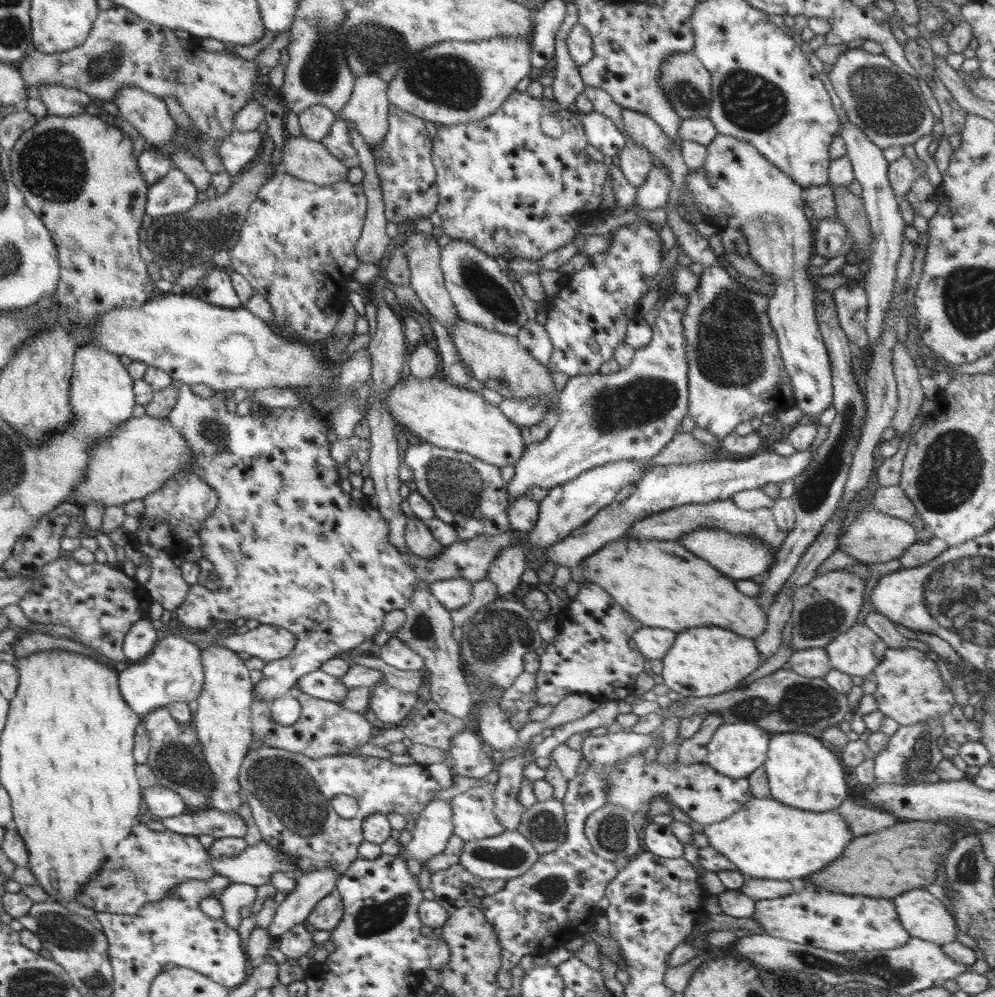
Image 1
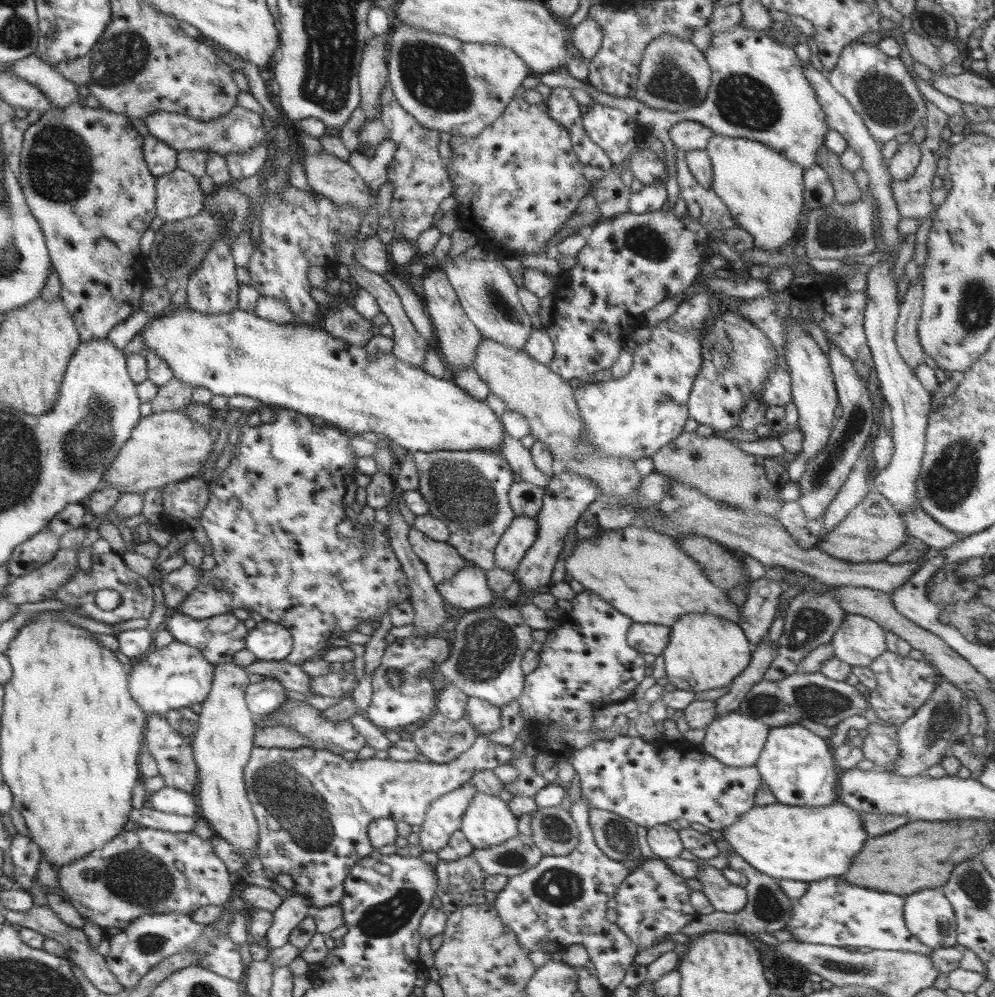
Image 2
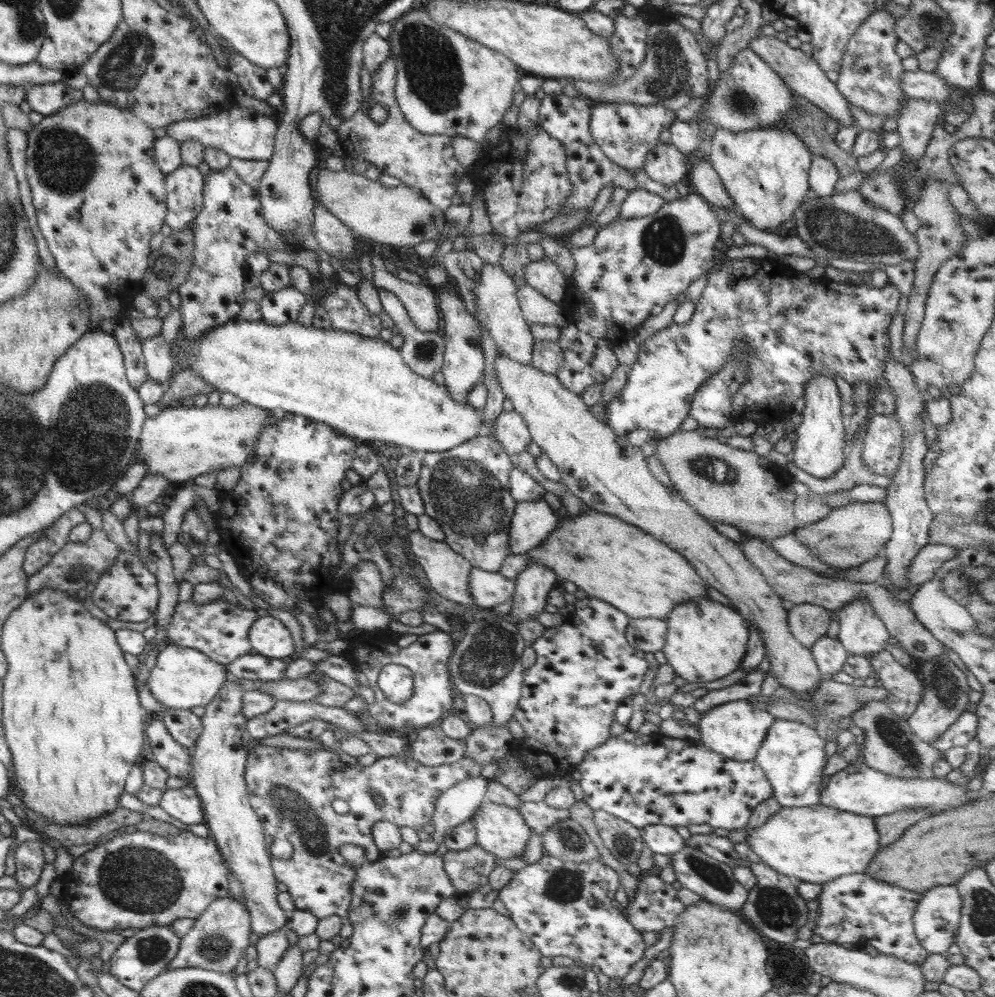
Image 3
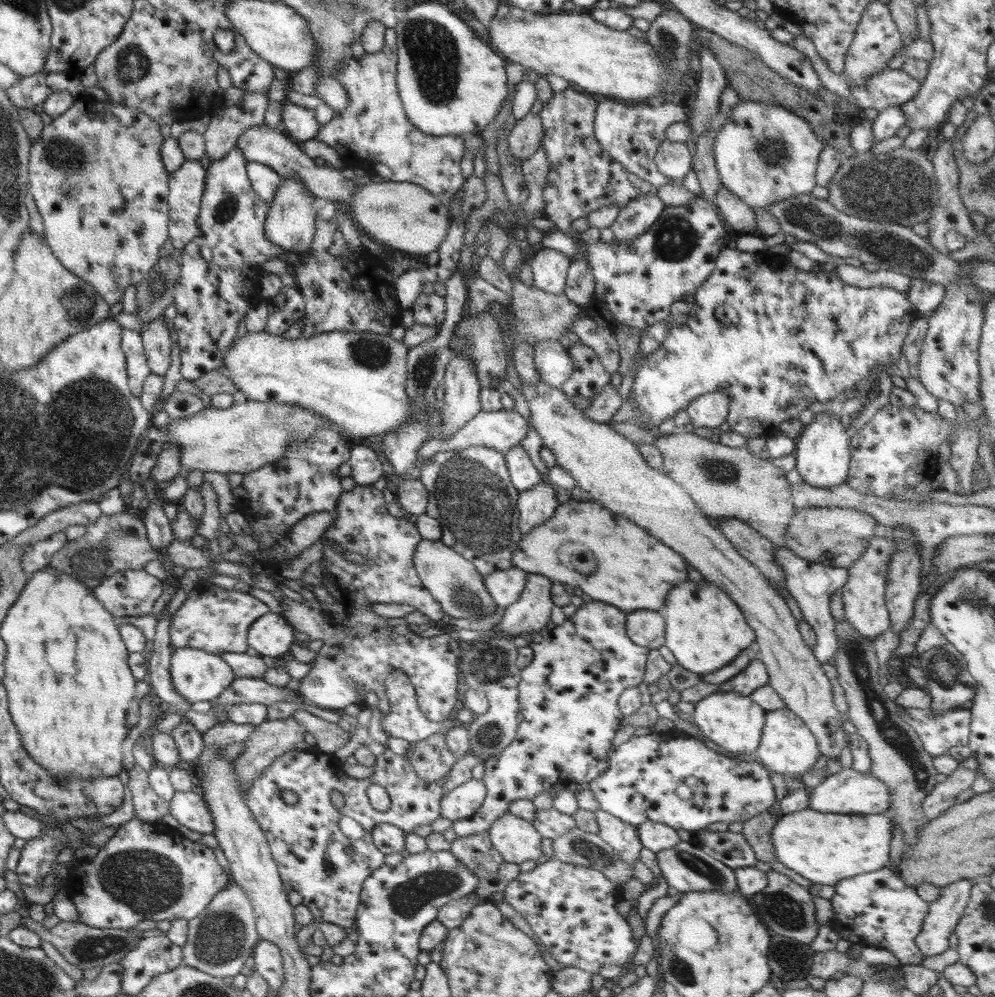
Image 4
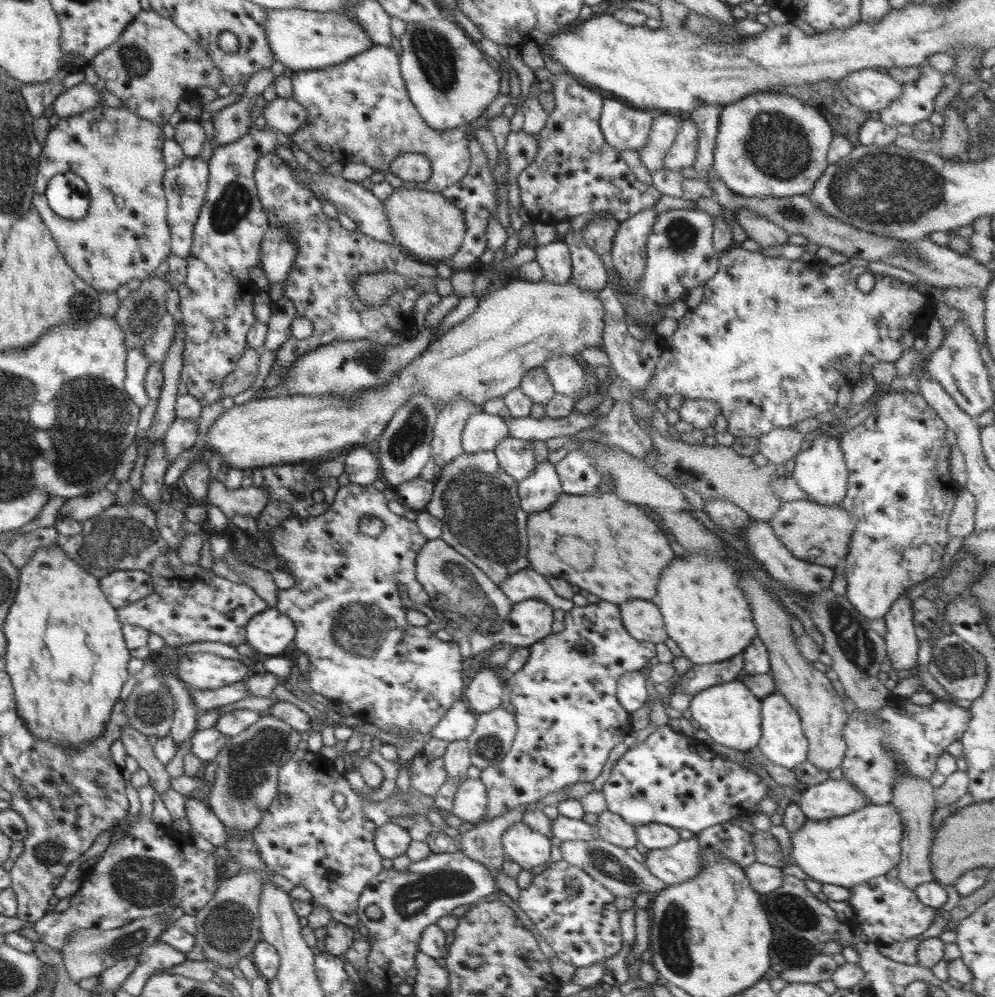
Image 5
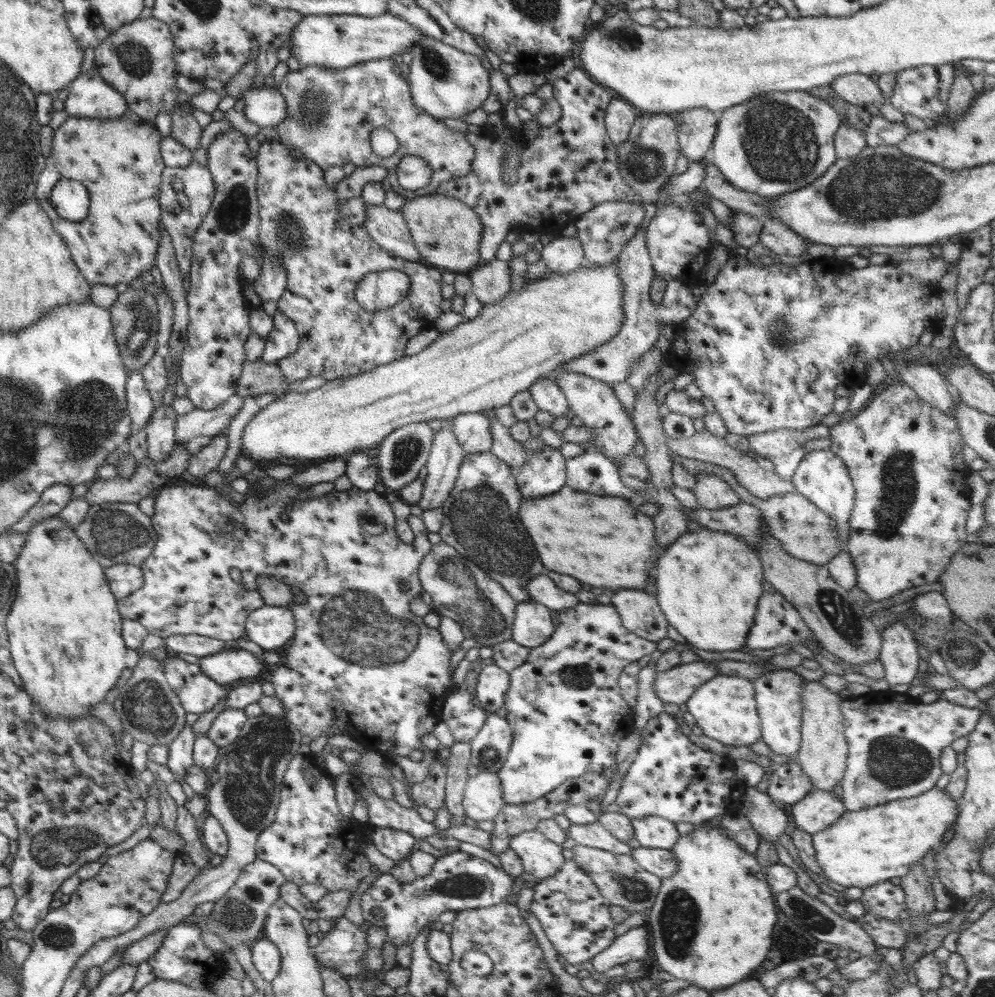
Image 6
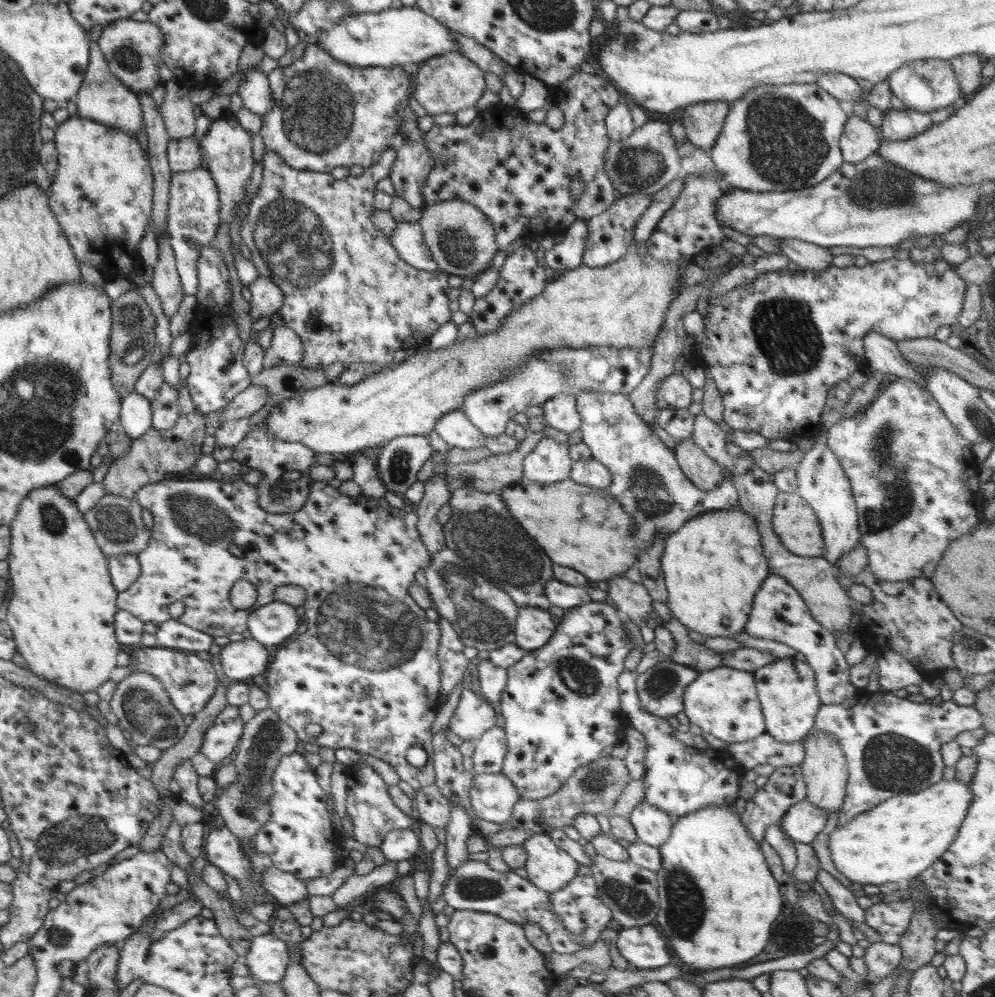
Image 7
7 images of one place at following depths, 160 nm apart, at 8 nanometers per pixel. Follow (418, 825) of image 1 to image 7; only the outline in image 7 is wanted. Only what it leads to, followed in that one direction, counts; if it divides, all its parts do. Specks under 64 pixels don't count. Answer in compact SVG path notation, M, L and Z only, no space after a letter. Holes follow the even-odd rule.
M478 774L472 778L470 802L478 818L502 824L509 822L514 805L521 799L504 774Z

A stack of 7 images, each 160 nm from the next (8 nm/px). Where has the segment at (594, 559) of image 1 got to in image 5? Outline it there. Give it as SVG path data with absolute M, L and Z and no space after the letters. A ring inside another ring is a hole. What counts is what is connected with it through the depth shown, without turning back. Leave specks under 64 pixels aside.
M563 492L548 509L527 515L527 538L530 568L542 574L543 577L564 579L573 584L576 589L584 588L590 594L596 594L601 600L617 605L630 599L655 601L659 585L658 576L660 576L662 568L668 566L670 560L674 558L674 552L668 546L662 529L638 506L620 500L616 493L571 495ZM567 536L584 538L588 544L598 546L598 566L596 568L578 572L558 560L558 556L554 554L556 544Z

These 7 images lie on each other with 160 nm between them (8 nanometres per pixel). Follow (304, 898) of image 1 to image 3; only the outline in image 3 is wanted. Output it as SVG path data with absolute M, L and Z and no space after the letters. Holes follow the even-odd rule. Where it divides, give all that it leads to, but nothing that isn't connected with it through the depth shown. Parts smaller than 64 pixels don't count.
M286 920L286 925L280 928L280 930L275 930L265 937L254 938L255 946L257 948L257 963L262 968L267 968L273 971L273 968L281 961L283 954L287 951L290 946L288 942L288 937L286 937L286 932L288 932L288 922Z

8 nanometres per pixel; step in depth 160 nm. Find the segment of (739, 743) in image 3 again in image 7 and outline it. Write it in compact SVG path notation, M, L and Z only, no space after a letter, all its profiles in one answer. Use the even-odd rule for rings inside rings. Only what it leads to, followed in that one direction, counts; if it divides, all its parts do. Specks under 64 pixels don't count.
M729 667L700 671L698 677L691 682L690 686L686 686L683 706L684 714L690 719L690 723L699 726L703 732L709 732L712 736L716 736L716 738L728 744L746 742L767 732L752 673Z

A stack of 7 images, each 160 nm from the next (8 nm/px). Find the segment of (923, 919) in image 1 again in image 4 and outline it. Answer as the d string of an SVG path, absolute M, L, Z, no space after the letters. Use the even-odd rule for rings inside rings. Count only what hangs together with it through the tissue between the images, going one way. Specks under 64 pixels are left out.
M962 879L951 882L941 887L939 897L929 904L924 925L915 938L924 958L935 959L938 954L949 949L948 939L964 914L975 881Z

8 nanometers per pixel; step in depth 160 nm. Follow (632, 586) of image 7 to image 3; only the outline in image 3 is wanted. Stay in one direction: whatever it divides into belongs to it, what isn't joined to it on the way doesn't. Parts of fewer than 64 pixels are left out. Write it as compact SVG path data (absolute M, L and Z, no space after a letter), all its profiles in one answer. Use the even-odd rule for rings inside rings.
M633 618L626 629L625 638L633 648L652 654L665 646L667 621L659 618Z

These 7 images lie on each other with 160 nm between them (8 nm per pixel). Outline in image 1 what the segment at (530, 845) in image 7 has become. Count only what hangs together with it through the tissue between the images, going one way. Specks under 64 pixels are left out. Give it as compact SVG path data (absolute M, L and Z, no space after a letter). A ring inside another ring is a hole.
M480 783L464 794L448 800L452 809L454 834L462 840L478 840L498 836L506 829L494 814L493 792Z

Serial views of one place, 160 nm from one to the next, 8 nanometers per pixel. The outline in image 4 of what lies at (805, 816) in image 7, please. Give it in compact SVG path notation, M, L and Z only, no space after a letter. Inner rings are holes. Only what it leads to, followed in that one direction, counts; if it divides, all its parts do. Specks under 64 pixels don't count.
M853 768L828 775L825 780L809 791L809 808L822 813L880 814L891 805L890 789L871 773L861 774Z

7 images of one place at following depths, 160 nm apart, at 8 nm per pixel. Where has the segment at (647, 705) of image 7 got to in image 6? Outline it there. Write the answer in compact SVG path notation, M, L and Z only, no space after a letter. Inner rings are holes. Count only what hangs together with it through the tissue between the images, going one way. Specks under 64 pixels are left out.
M699 660L690 664L680 663L666 672L657 672L654 689L664 703L680 706L689 700L696 688L706 684L717 674L720 671L716 662Z

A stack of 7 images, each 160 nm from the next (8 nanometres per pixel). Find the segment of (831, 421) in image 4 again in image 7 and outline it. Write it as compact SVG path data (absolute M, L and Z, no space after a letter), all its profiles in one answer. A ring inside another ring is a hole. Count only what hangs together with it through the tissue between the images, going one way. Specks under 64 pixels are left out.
M823 431L818 443L811 450L803 453L799 467L795 471L798 481L797 493L812 507L821 526L824 538L824 558L834 567L842 554L850 552L860 543L858 530L858 509L852 494L851 484L840 466L836 455L828 448L826 432Z

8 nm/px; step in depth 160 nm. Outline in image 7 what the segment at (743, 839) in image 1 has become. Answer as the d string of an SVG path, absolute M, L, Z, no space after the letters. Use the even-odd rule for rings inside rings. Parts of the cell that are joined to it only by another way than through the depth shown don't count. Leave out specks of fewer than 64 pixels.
M942 780L918 794L898 794L882 801L866 812L850 819L846 824L838 824L829 835L831 858L837 870L848 880L862 885L883 886L886 882L911 880L921 875L940 858L957 837L962 821L970 808L972 794L969 784L958 780Z

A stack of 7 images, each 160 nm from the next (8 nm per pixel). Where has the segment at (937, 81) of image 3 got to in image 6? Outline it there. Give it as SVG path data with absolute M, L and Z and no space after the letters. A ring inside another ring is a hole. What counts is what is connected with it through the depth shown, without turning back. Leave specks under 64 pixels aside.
M845 74L835 78L830 85L842 100L856 106L866 107L884 102L877 82L870 79L870 75Z

